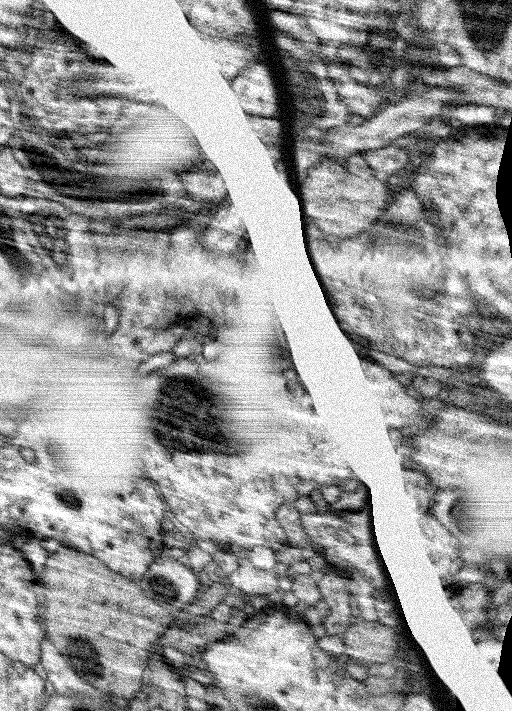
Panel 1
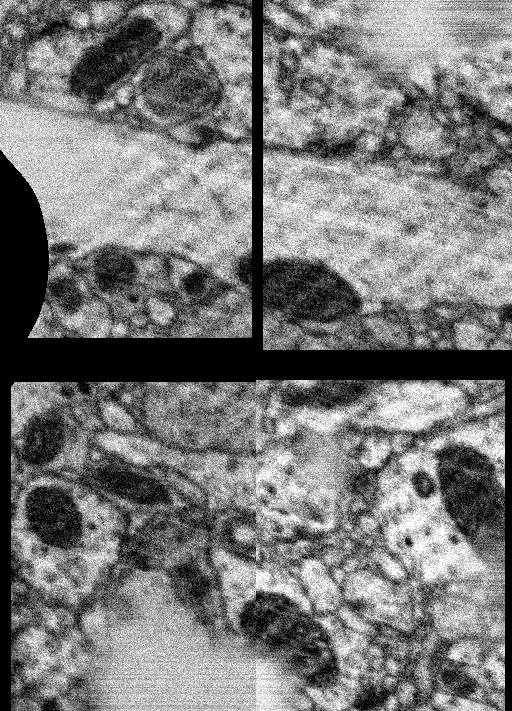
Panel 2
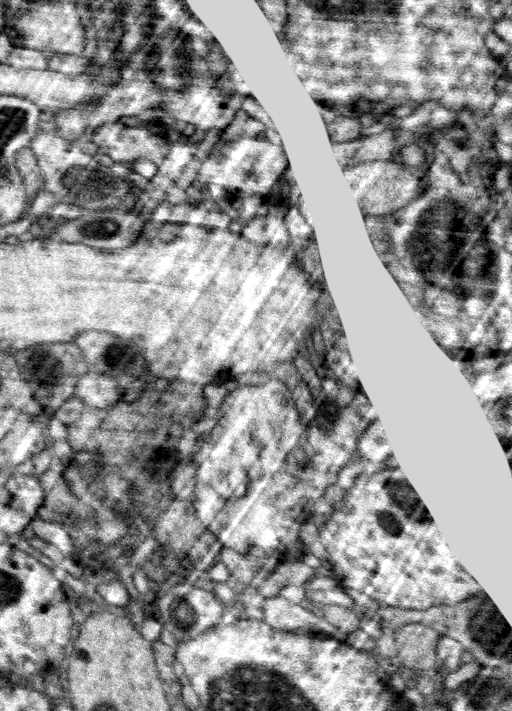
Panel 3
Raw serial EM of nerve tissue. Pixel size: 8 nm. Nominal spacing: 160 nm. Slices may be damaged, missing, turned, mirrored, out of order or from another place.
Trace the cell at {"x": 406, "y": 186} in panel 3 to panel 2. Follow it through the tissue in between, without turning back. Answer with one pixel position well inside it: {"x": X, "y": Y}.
{"x": 423, "y": 137}

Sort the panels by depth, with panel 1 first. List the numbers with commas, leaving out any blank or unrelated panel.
1, 3, 2

